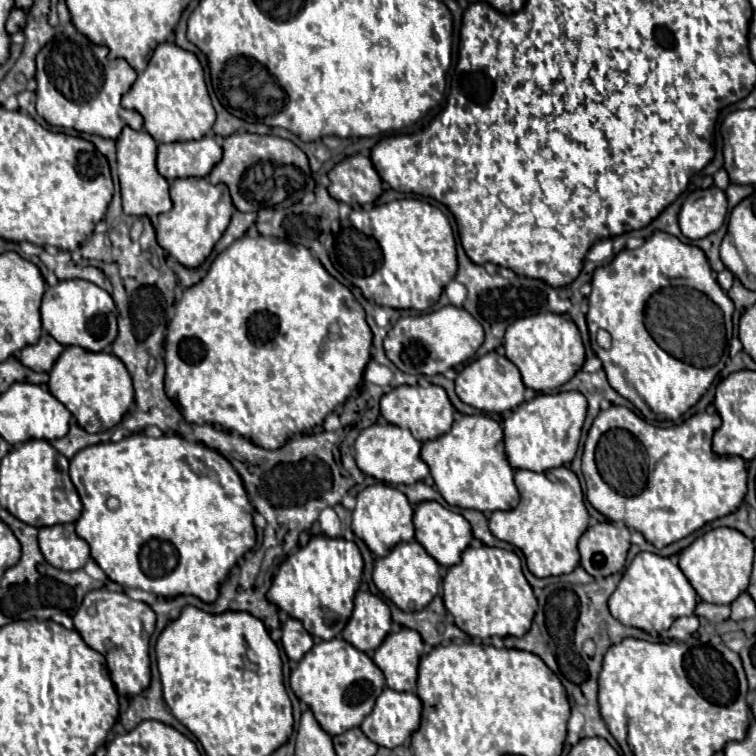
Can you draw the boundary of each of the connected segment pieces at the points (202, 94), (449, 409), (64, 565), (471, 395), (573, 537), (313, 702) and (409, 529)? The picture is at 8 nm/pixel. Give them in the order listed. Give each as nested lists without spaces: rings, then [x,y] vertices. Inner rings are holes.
[[[160,43],[154,49],[146,71],[138,75],[132,89],[122,97],[122,107],[136,109],[144,117],[144,129],[158,143],[200,139],[210,133],[216,119],[200,59],[176,43]]]
[[[400,385],[400,387],[394,387],[390,393],[386,393],[380,399],[380,413],[388,423],[398,425],[398,427],[408,427],[410,433],[418,441],[430,441],[430,439],[444,435],[452,427],[452,421],[454,421],[454,407],[452,407],[446,391],[438,385],[428,385],[428,387]]]
[[[74,523],[42,527],[38,543],[46,561],[64,571],[82,569],[90,559],[90,547],[82,537],[78,537]]]
[[[496,351],[486,353],[474,361],[470,361],[456,377],[456,393],[458,397],[480,409],[480,411],[490,411],[490,413],[504,413],[514,407],[518,407],[524,401],[524,381],[518,371],[518,367],[504,355],[498,355]]]
[[[556,467],[544,473],[518,469],[514,481],[520,491],[520,503],[510,511],[494,511],[490,515],[492,535],[518,547],[526,557],[528,569],[536,577],[572,573],[580,563],[578,539],[586,531],[590,519],[576,473],[568,467]]]
[[[344,639],[318,641],[298,663],[290,675],[290,687],[300,701],[304,701],[322,729],[330,735],[340,735],[352,727],[358,727],[362,719],[372,711],[376,697],[384,689],[384,675],[374,661],[352,647]]]
[[[370,485],[368,489],[360,491],[356,497],[356,507],[352,511],[352,531],[360,537],[376,557],[384,557],[392,551],[394,545],[400,541],[414,539],[414,525],[412,525],[412,507],[406,495],[392,485]]]

